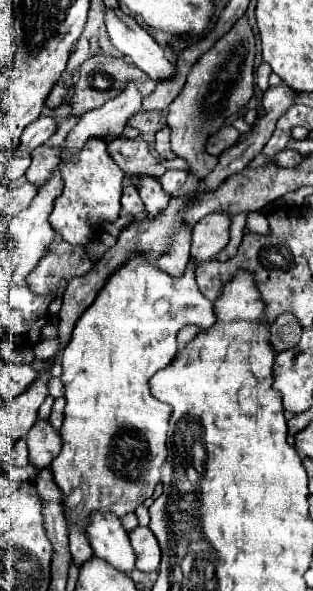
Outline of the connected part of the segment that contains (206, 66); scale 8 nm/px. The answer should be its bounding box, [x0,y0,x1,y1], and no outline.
[167,16,255,182]

